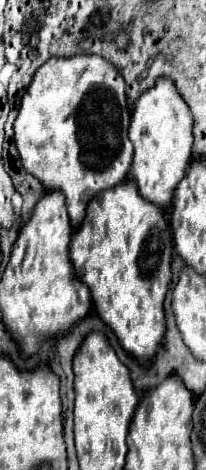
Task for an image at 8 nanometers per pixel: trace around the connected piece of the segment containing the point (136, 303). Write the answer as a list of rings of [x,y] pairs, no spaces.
[[[131,180],[117,184],[109,194],[97,194],[87,206],[87,216],[83,224],[75,230],[71,238],[69,246],[71,262],[79,278],[89,286],[93,304],[101,320],[115,332],[121,346],[143,364],[151,360],[151,356],[157,352],[165,336],[163,302],[171,284],[171,268],[169,268],[171,252],[173,252],[171,230],[163,210],[153,202],[145,200],[139,194],[137,184]]]

